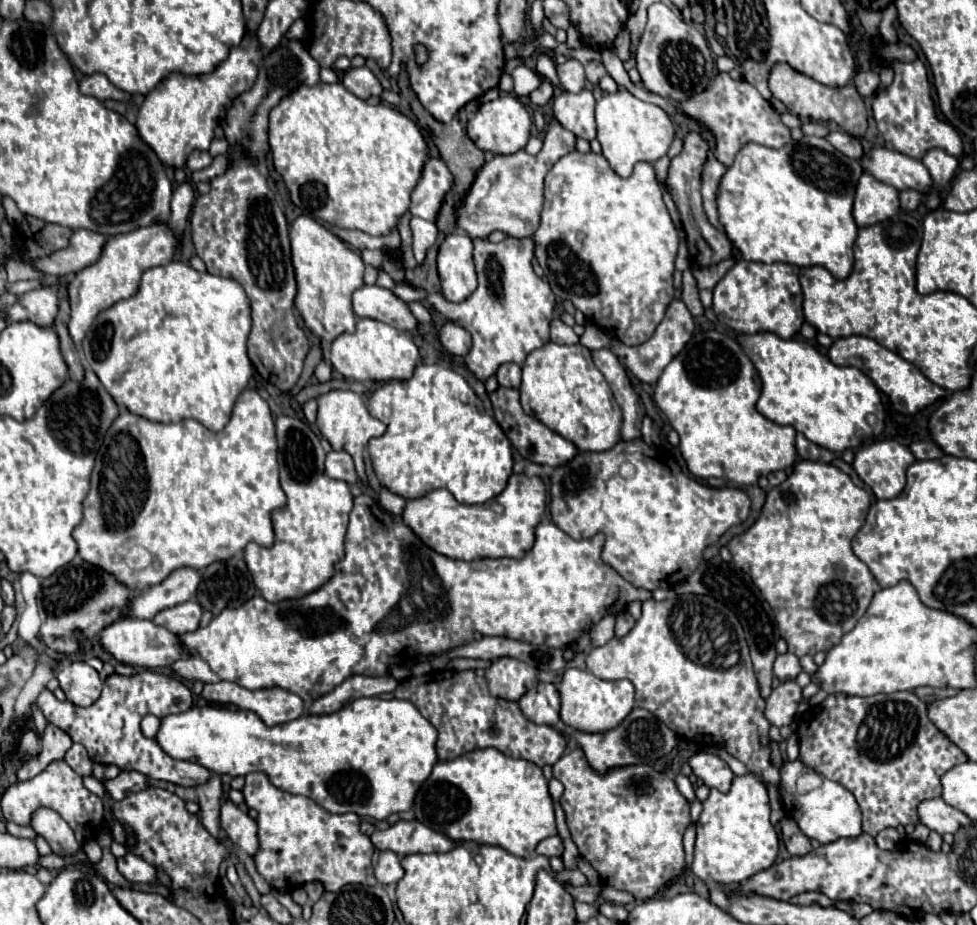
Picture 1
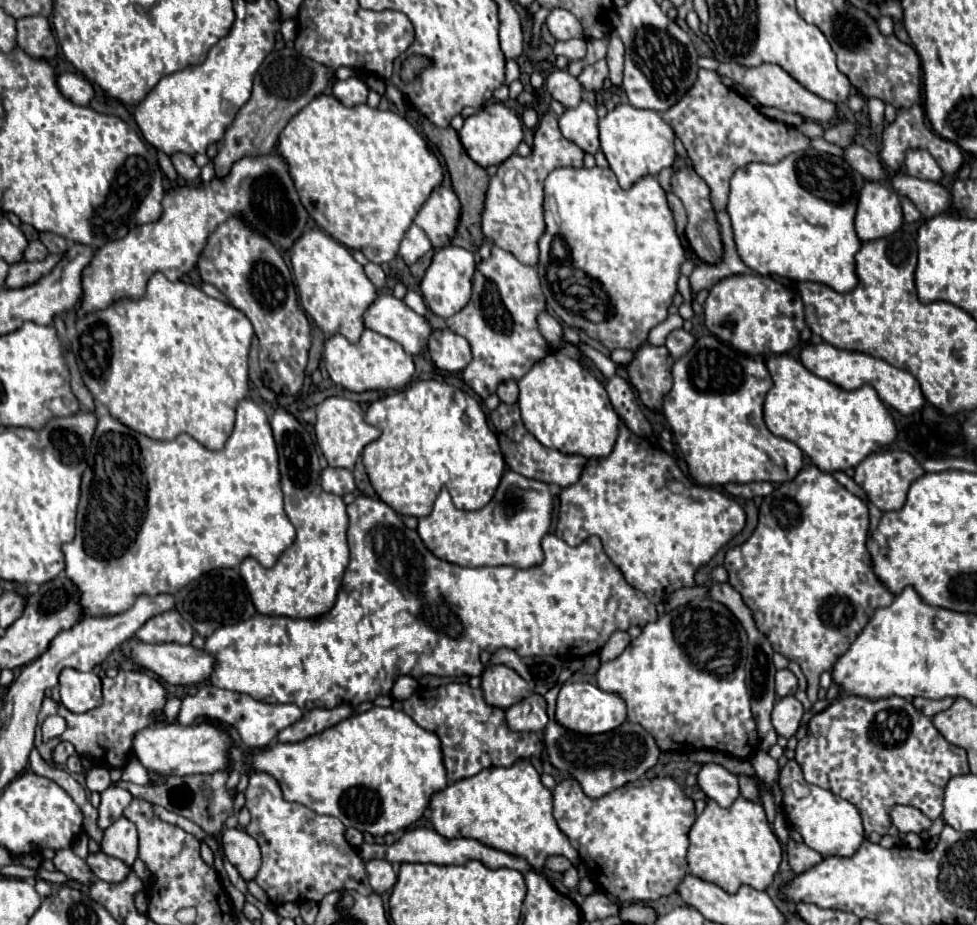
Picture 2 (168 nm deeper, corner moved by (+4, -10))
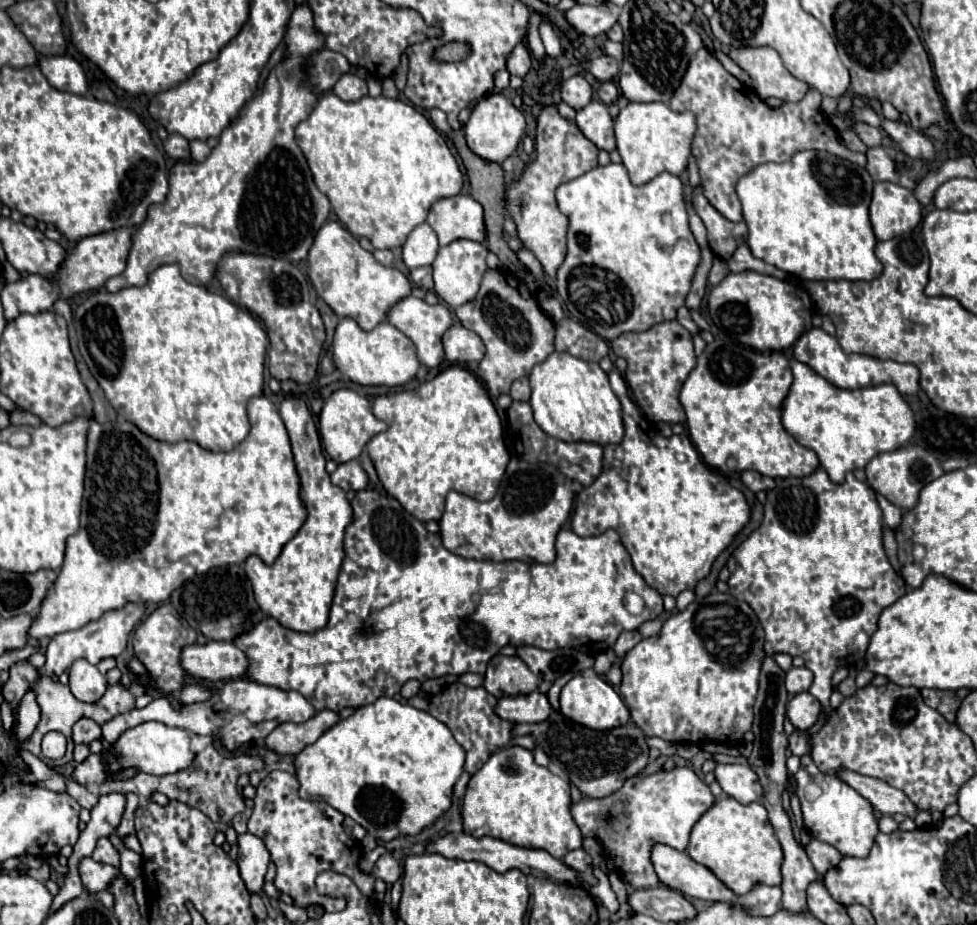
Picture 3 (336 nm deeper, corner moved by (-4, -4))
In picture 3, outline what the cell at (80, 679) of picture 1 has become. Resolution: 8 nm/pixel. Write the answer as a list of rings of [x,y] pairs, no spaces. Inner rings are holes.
[[[78,659],[68,673],[70,673],[70,689],[76,699],[84,703],[94,703],[106,693],[108,687],[106,677],[86,659]]]

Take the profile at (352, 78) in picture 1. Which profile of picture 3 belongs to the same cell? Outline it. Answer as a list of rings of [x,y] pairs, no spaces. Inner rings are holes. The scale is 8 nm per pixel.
[[[346,73],[340,77],[340,81],[332,87],[332,93],[338,95],[342,101],[358,101],[362,99],[364,95],[368,95],[368,87],[366,87],[366,81],[352,75],[352,73]]]

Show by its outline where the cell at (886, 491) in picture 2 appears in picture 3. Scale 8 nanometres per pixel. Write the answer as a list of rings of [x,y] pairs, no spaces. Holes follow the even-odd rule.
[[[906,445],[892,453],[880,453],[866,465],[868,485],[876,493],[884,495],[892,505],[896,505],[904,511],[912,509],[918,503],[918,493],[920,493],[922,485],[928,485],[930,481],[938,479],[942,473],[944,471],[942,471],[940,461],[920,445]]]

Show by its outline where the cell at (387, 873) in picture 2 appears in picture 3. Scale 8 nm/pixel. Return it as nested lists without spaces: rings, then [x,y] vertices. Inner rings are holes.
[[[384,853],[374,865],[374,877],[384,879],[386,883],[396,883],[400,879],[400,865],[392,853]]]

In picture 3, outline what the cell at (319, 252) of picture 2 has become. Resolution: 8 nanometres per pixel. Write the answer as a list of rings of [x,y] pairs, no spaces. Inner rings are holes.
[[[326,221],[318,231],[308,253],[308,277],[312,279],[318,295],[340,319],[352,317],[364,331],[386,321],[388,311],[412,293],[410,281],[402,271],[378,263],[374,255],[362,249],[358,239],[352,237],[352,233],[338,221]]]

